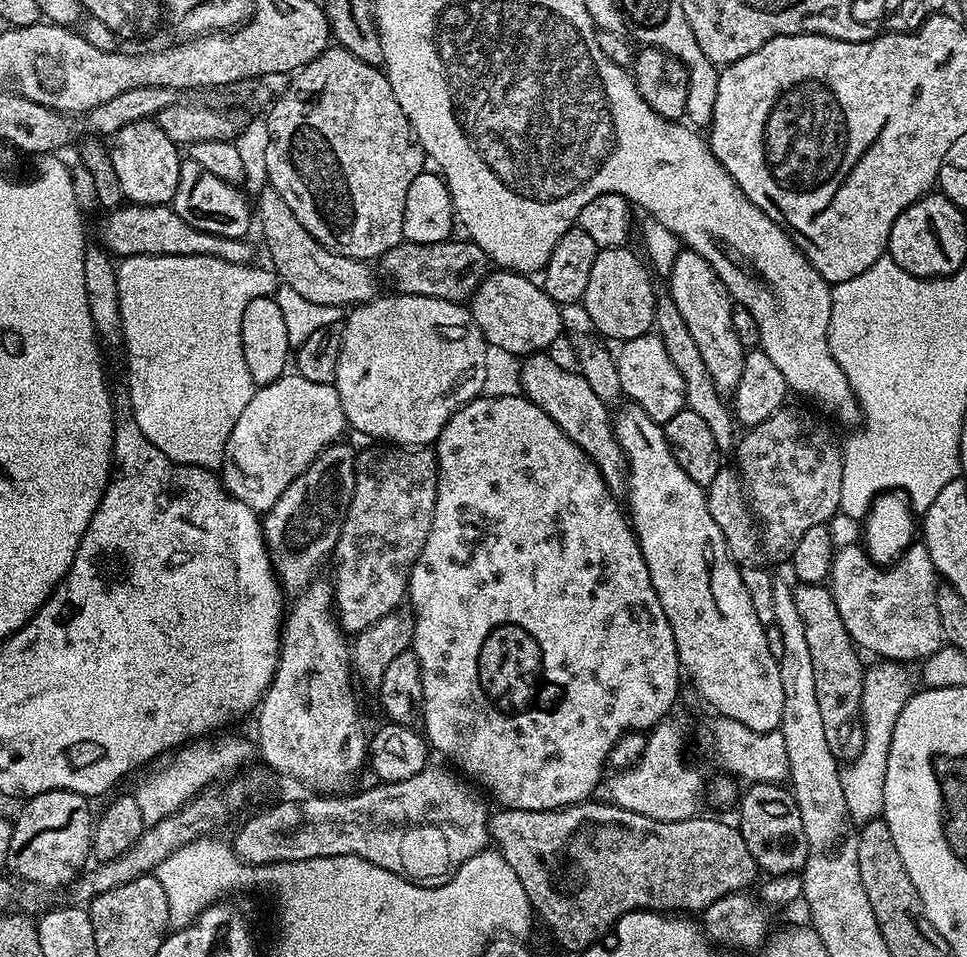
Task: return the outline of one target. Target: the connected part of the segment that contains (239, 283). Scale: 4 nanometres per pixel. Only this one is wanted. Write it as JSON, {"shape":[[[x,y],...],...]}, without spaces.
{"shape":[[[132,255],[123,257],[117,265],[118,302],[122,310],[122,326],[124,327],[123,347],[128,348],[126,391],[129,400],[132,401],[132,417],[138,422],[144,437],[154,442],[154,446],[158,446],[158,450],[162,450],[162,454],[166,454],[166,458],[170,458],[176,464],[189,464],[195,468],[209,470],[221,467],[228,439],[234,430],[234,422],[238,422],[242,410],[246,410],[246,402],[250,402],[254,391],[242,350],[242,314],[254,298],[273,297],[280,285],[280,279],[274,270],[265,268],[256,268],[254,264],[228,263],[225,259],[214,255]]]}

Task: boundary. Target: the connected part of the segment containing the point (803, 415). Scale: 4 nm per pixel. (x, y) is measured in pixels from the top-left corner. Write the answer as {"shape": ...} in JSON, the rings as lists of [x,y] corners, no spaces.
{"shape":[[[791,404],[743,434],[734,454],[752,494],[751,498],[749,492],[760,523],[763,553],[787,561],[811,526],[827,523],[839,511],[844,464],[841,447],[820,419]]]}

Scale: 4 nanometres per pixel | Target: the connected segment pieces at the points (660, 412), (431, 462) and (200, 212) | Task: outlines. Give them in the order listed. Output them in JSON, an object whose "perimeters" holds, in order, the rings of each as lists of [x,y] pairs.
{"perimeters":[[[[659,334],[630,338],[623,341],[619,348],[620,353],[617,351],[614,356],[618,379],[622,382],[624,396],[631,403],[642,406],[642,410],[646,410],[646,414],[650,414],[650,418],[660,425],[686,407],[686,382],[670,360]]],[[[390,443],[372,447],[376,448],[364,448],[356,452],[354,494],[348,503],[348,512],[344,516],[344,525],[334,553],[334,560],[337,560],[334,611],[340,627],[348,634],[365,632],[382,618],[393,615],[400,603],[405,603],[408,575],[412,573],[414,562],[426,542],[436,505],[436,454],[431,447],[397,446]]],[[[184,158],[180,161],[178,190],[170,207],[178,214],[178,218],[186,218],[186,222],[198,230],[239,240],[249,235],[248,227],[254,224],[253,205],[240,190],[237,185],[222,182],[222,178],[214,178],[214,174],[210,174],[210,170],[202,170],[198,162]]]]}

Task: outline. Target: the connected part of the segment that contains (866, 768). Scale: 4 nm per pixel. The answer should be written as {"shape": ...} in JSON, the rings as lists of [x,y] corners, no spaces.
{"shape":[[[876,662],[864,673],[860,719],[864,726],[864,745],[858,755],[841,771],[840,781],[846,794],[846,806],[853,821],[877,819],[884,811],[884,775],[894,722],[906,706],[914,688],[908,685],[908,676],[896,662]]]}

